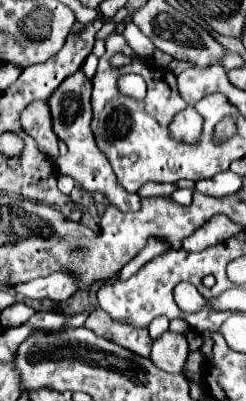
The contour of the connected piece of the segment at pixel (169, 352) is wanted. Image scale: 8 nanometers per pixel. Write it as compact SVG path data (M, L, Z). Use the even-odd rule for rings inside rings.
M166 331L162 337L158 337L150 351L150 359L156 361L160 369L174 371L174 373L182 373L186 357L188 357L186 337L178 335L178 333L170 333L170 331Z

